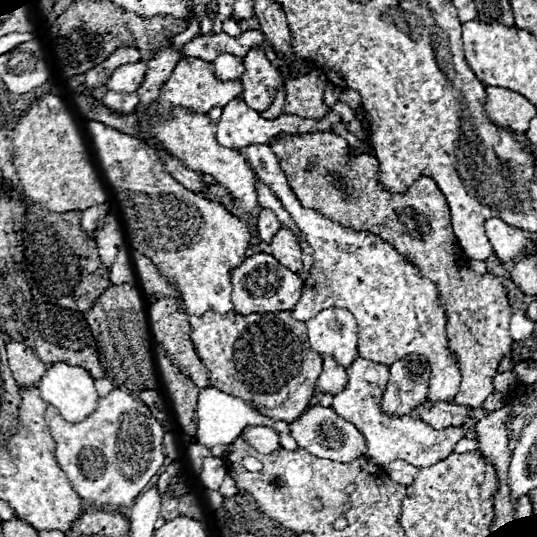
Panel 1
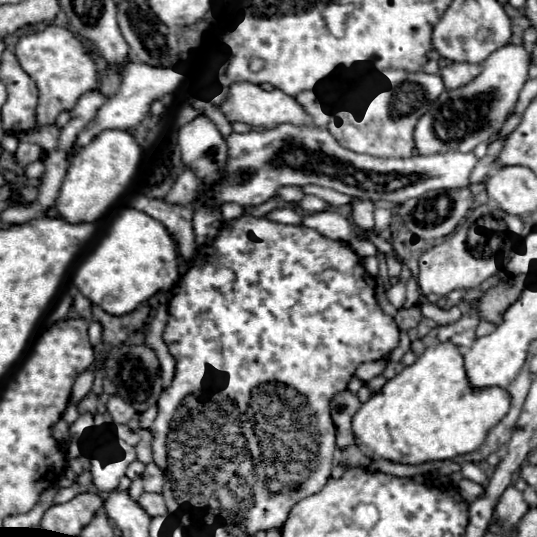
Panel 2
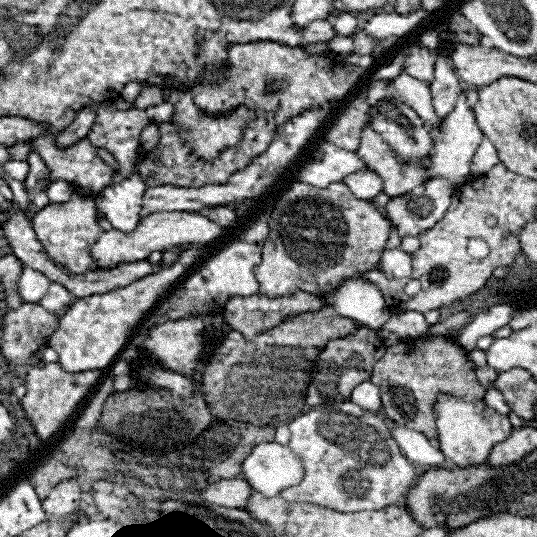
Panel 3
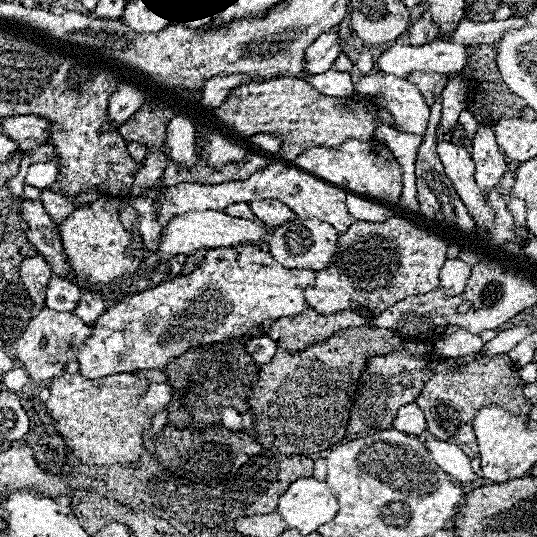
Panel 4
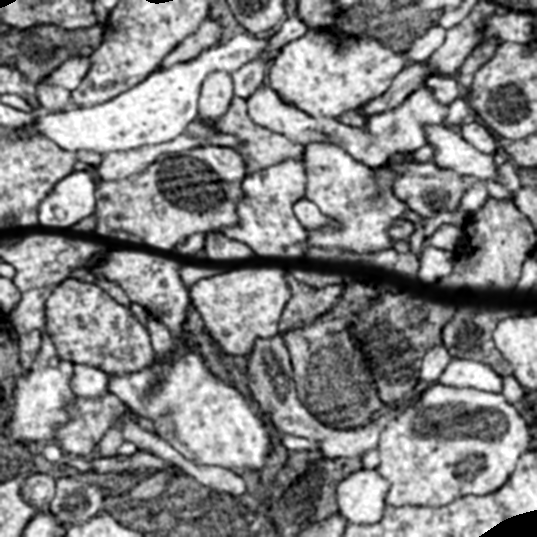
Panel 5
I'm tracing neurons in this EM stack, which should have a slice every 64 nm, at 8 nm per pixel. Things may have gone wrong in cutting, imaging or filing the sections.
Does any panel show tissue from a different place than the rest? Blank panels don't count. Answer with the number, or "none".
2

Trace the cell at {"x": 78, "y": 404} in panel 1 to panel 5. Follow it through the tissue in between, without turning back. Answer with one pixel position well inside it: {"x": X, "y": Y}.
{"x": 360, "y": 500}

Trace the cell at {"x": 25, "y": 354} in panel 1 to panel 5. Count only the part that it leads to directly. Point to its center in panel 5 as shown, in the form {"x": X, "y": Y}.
{"x": 326, "y": 531}

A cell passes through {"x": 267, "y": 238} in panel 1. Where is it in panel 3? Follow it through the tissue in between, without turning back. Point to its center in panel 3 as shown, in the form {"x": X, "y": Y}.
{"x": 169, "y": 229}

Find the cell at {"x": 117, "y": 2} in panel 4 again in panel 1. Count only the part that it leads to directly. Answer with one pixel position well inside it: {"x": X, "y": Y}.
{"x": 466, "y": 11}

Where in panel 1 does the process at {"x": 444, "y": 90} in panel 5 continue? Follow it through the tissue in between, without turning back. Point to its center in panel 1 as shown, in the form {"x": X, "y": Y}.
{"x": 446, "y": 415}

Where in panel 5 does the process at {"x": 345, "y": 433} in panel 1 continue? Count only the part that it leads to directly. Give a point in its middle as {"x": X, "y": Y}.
{"x": 451, "y": 240}

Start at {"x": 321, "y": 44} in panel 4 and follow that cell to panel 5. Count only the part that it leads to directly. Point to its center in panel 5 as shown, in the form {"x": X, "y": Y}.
{"x": 217, "y": 93}

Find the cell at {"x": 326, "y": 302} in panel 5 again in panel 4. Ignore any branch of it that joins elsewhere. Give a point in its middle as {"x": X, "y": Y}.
{"x": 297, "y": 333}

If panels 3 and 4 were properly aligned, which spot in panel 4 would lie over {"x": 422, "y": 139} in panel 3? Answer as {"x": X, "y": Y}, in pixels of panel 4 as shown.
{"x": 459, "y": 214}

